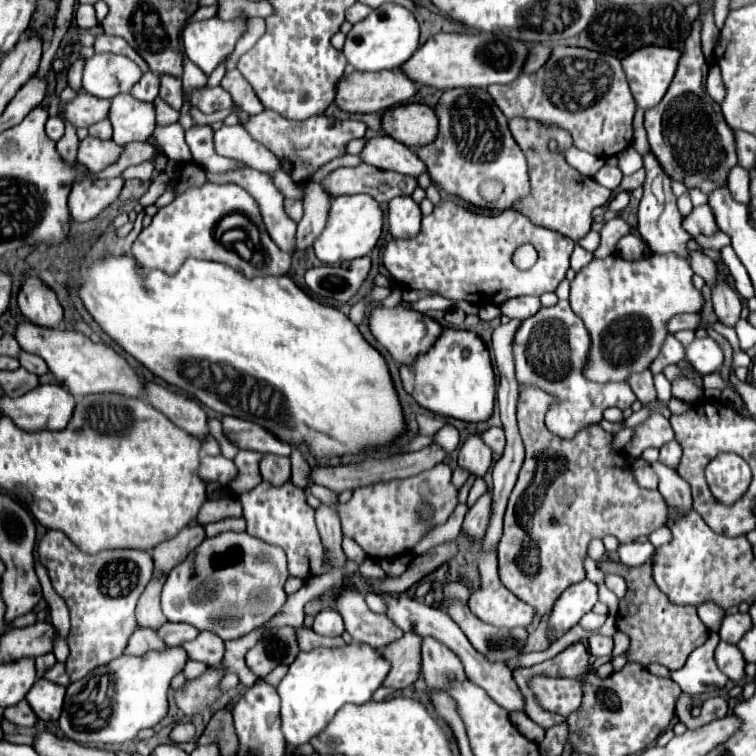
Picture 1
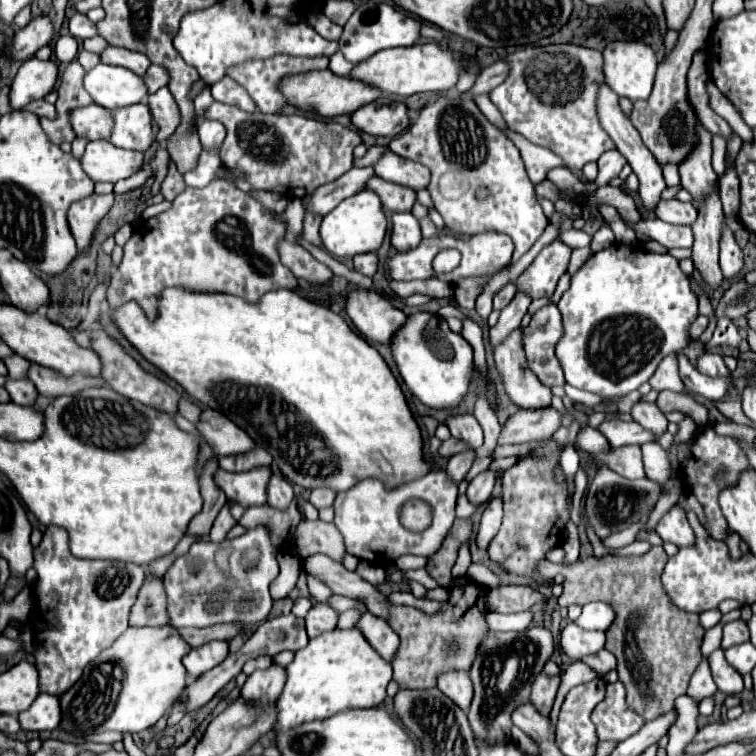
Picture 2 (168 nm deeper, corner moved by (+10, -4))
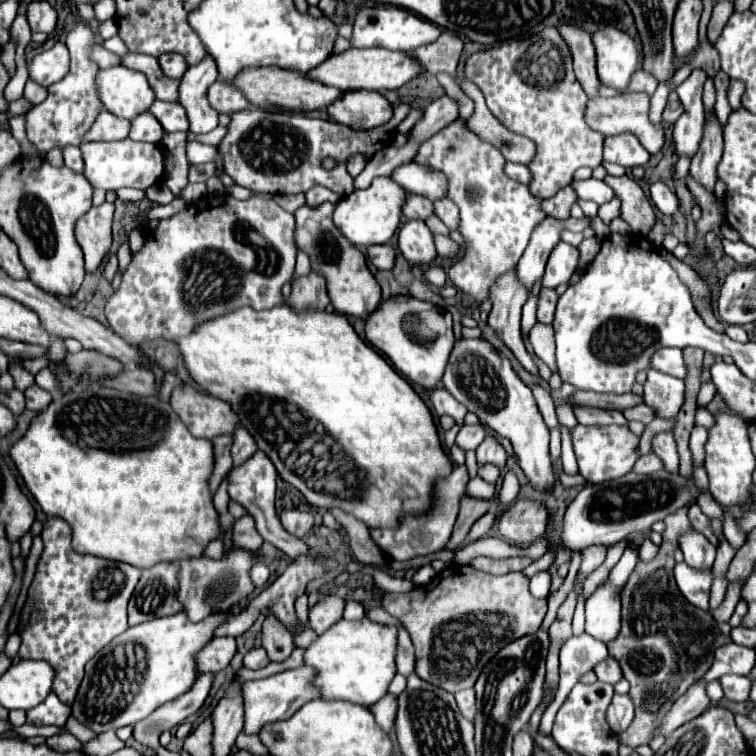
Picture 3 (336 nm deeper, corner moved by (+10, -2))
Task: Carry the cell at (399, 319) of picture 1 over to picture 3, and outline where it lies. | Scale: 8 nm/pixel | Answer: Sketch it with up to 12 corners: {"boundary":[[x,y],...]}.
{"boundary":[[334,204],[294,212],[296,246],[342,314],[382,304],[364,254],[334,226]]}

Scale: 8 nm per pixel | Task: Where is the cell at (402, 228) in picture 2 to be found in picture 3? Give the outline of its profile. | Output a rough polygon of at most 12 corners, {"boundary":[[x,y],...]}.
{"boundary":[[422,220],[400,226],[398,248],[408,262],[436,258]]}

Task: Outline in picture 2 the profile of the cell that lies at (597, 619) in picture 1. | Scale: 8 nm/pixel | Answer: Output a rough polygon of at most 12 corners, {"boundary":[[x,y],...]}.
{"boundary":[[574,622],[560,634],[570,660],[582,660],[604,648],[604,632],[588,632]]}

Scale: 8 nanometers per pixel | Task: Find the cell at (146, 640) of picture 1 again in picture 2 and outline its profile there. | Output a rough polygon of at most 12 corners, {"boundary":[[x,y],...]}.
{"boundary":[[148,572],[130,610],[130,626],[166,622],[162,578]]}

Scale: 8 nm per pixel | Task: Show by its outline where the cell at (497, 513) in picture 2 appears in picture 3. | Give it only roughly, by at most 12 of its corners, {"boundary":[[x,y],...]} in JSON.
{"boundary":[[493,464],[478,468],[478,475],[496,484],[501,469]]}

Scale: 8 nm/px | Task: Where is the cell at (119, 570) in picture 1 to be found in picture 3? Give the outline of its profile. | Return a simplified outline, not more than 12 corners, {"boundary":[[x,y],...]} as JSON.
{"boundary":[[48,518],[20,614],[24,660],[72,704],[128,628],[142,570],[76,554]]}

